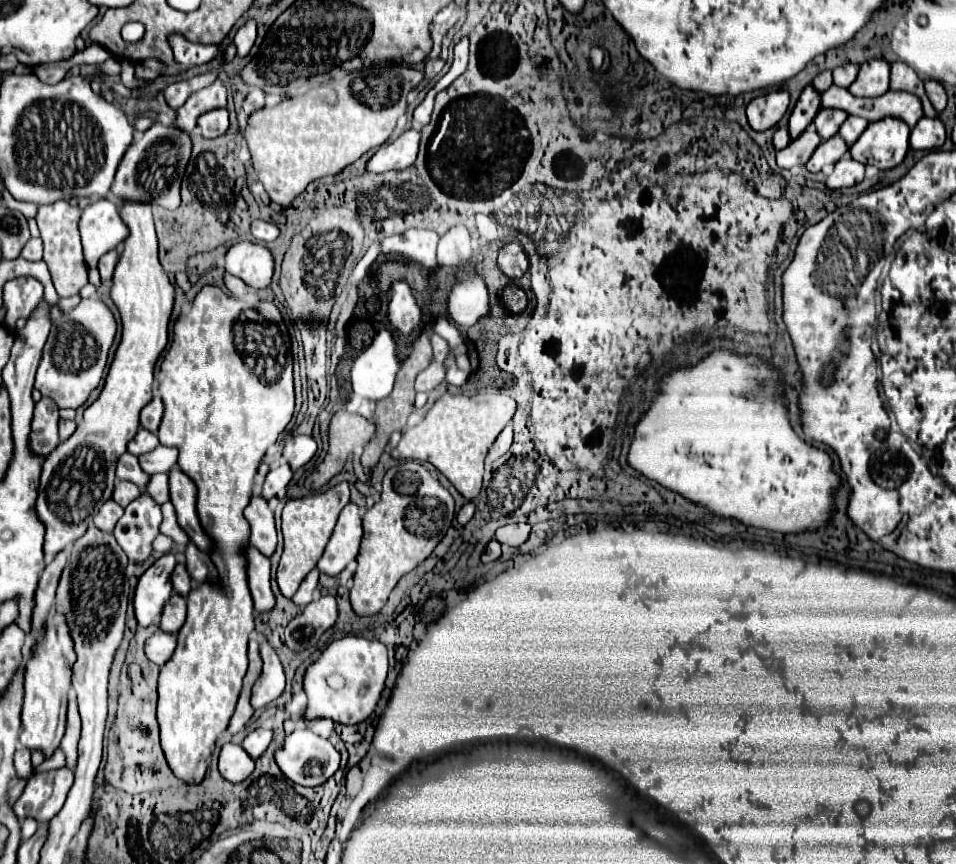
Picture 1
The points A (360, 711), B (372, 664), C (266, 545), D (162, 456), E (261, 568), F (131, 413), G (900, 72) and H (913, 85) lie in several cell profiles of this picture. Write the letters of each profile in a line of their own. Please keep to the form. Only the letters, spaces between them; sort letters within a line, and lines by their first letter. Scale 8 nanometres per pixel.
A B
C
D
E
F
G H

